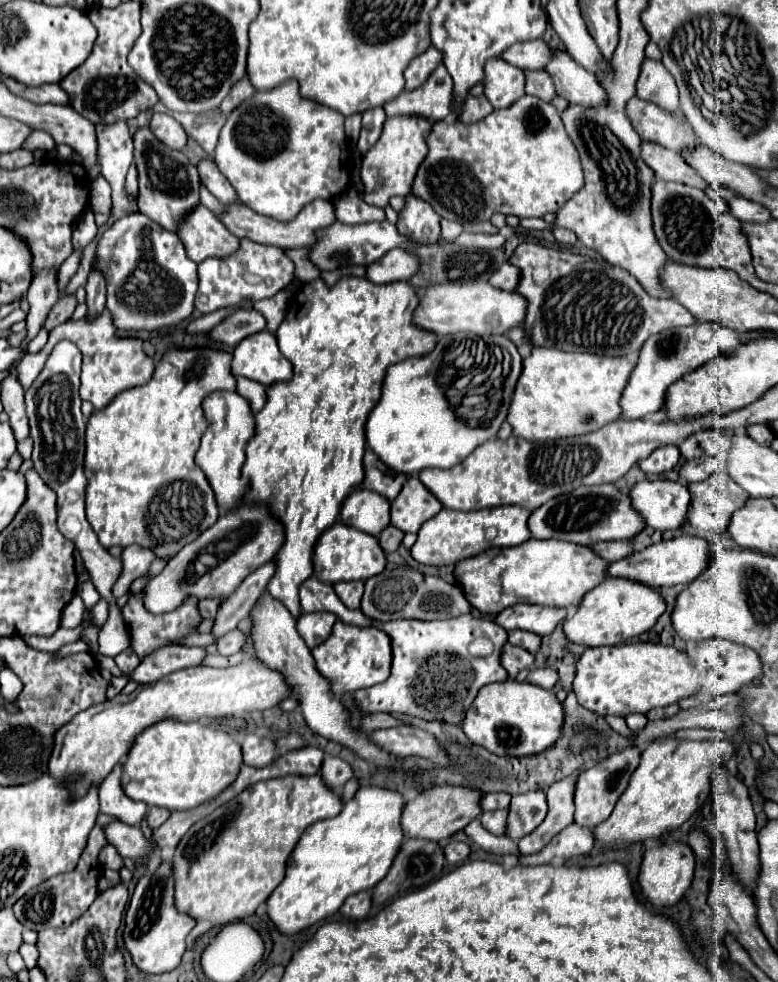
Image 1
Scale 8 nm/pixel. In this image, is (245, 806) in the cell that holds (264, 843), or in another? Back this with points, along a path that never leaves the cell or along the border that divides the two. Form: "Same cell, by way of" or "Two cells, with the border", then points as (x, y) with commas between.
Same cell, by way of (261, 836), (248, 819)

